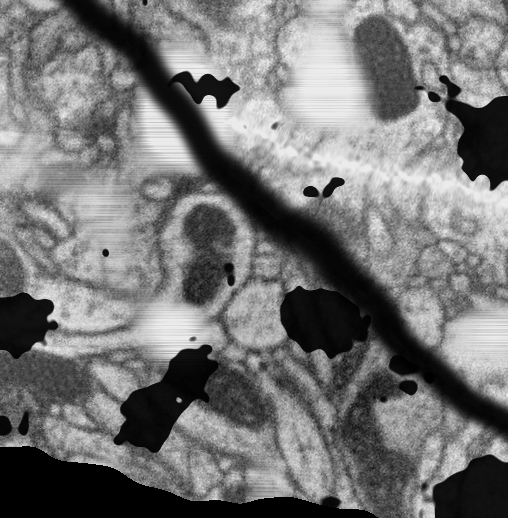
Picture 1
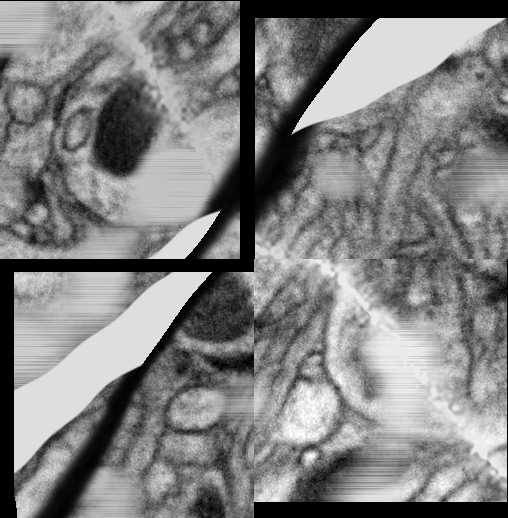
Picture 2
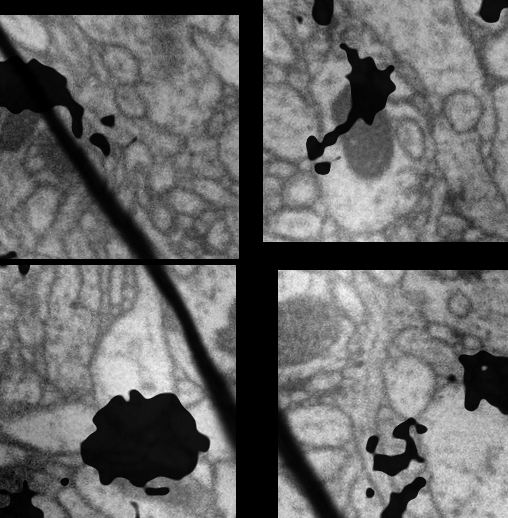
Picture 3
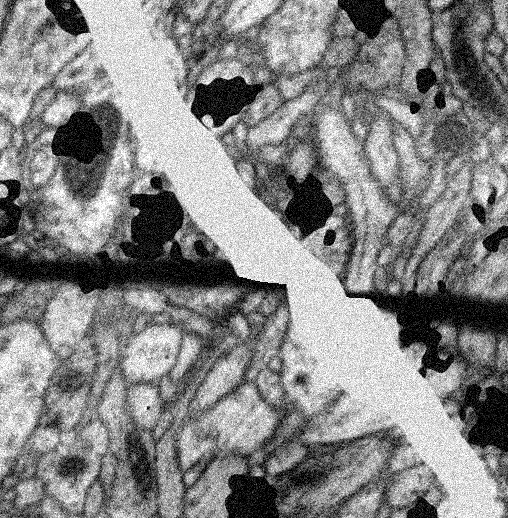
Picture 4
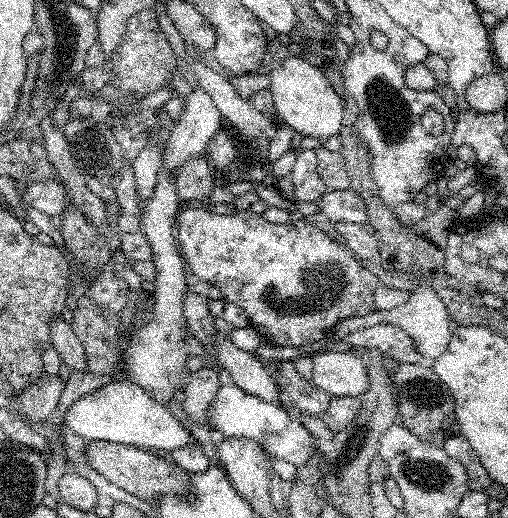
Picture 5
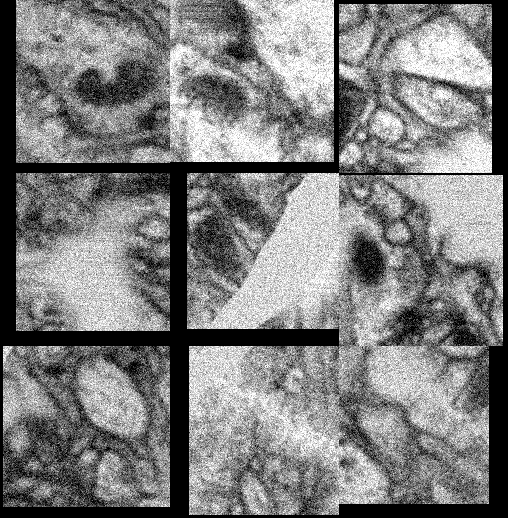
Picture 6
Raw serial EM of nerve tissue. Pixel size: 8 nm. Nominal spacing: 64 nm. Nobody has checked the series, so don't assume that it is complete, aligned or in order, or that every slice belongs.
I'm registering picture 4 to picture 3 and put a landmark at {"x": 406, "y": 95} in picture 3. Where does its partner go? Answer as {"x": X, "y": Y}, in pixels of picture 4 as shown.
{"x": 51, "y": 116}

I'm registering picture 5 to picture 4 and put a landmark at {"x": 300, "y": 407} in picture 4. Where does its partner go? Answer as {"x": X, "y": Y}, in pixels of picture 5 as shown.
{"x": 174, "y": 401}

